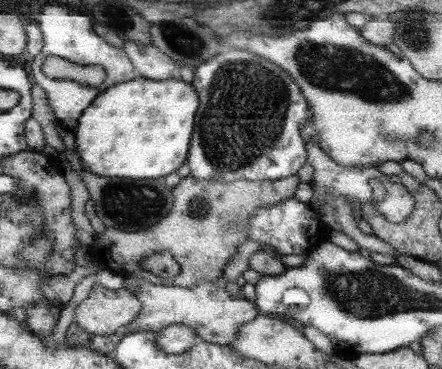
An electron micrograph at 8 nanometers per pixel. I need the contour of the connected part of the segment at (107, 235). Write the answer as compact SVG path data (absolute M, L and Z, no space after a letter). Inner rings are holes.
M189 175L174 186L173 209L159 223L135 232L106 227L101 236L94 236L93 244L87 248L85 256L103 262L107 269L124 275L135 274L147 282L158 283L148 271L141 270L141 261L153 253L169 250L180 266L180 274L171 280L171 284L187 288L205 280L220 280L238 246L249 240L246 226L249 226L249 219L253 218L253 211L277 206L285 199L294 198L299 184L299 175L291 175L283 180L239 179L229 183L197 180Z

